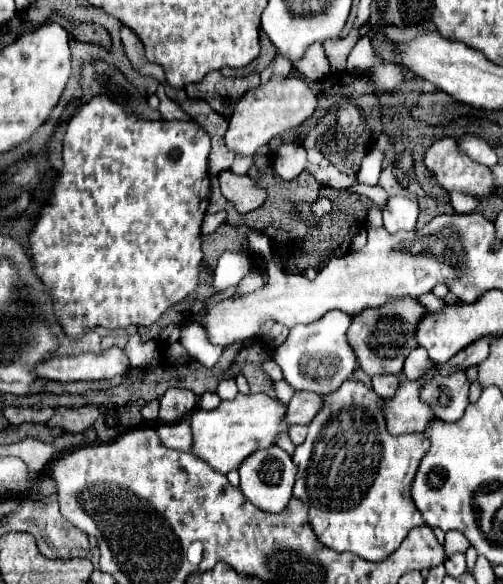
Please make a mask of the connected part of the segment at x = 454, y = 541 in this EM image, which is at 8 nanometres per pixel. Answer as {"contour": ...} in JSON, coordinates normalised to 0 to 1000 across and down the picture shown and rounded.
{"contour":[[[887,911],[887,949],[907,949],[907,945],[926,945],[934,928],[922,921],[915,911]]]}

